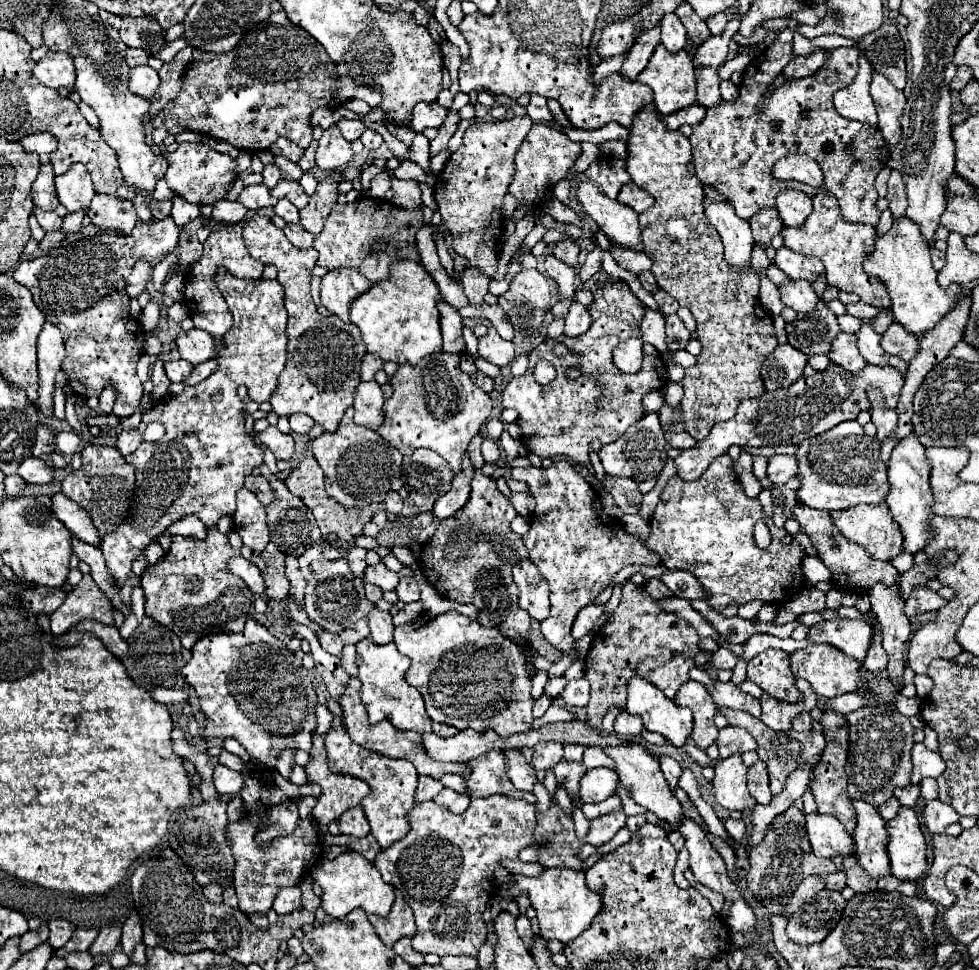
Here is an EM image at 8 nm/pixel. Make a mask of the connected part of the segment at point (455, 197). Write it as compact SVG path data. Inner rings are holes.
M528 115L512 117L512 119L504 119L504 121L494 121L494 123L474 123L464 133L462 145L450 155L450 161L444 165L444 169L438 173L438 179L436 179L434 197L438 201L442 221L452 233L454 251L458 255L468 257L468 265L476 265L488 277L494 277L496 267L498 267L496 249L498 249L498 243L502 241L502 223L504 223L500 209L502 209L502 199L508 193L508 187L514 179L514 171L516 171L514 155L516 155L520 143L524 141L524 137L528 135L532 125L534 125L534 121L528 119Z

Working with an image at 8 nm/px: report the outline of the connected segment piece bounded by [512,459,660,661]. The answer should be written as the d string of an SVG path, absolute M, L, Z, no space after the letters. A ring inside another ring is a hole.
M554 459L548 469L516 467L512 469L512 479L528 483L530 493L536 499L536 509L530 515L530 531L522 535L522 541L530 551L532 563L540 569L550 585L552 611L548 619L540 623L542 635L562 655L570 655L574 661L580 661L570 635L572 623L580 609L592 603L622 567L660 565L660 557L652 553L640 537L624 531L618 519L612 519L604 513L596 491L580 473L572 469L566 459Z

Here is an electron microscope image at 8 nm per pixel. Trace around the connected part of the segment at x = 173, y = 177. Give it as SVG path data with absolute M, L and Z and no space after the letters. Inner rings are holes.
M180 143L174 153L166 153L166 159L170 163L166 171L168 187L172 189L172 193L196 205L212 205L220 199L226 199L228 191L238 179L238 169L234 159L226 153L210 149L204 143Z

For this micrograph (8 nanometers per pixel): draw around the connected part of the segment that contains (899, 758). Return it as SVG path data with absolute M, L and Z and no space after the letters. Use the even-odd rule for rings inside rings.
M866 703L864 707L846 715L848 723L848 795L852 799L864 799L874 807L886 803L896 787L910 785L912 775L912 747L914 727L892 703Z

